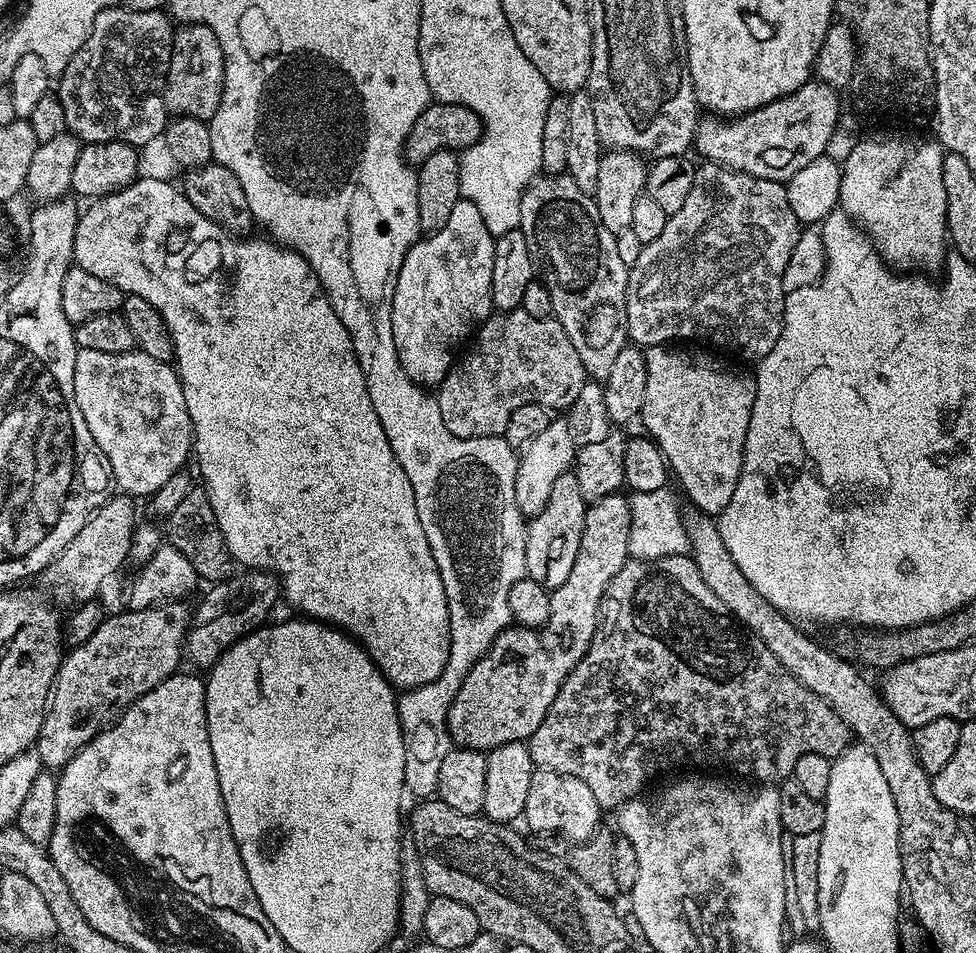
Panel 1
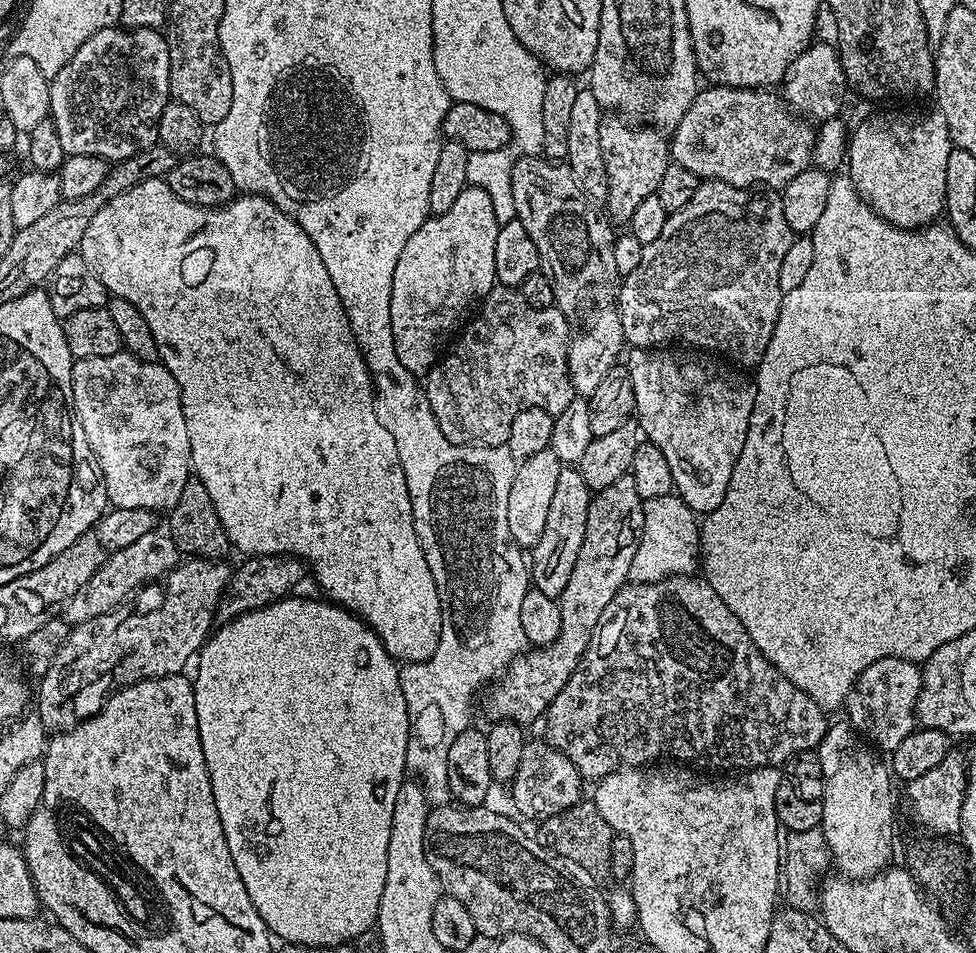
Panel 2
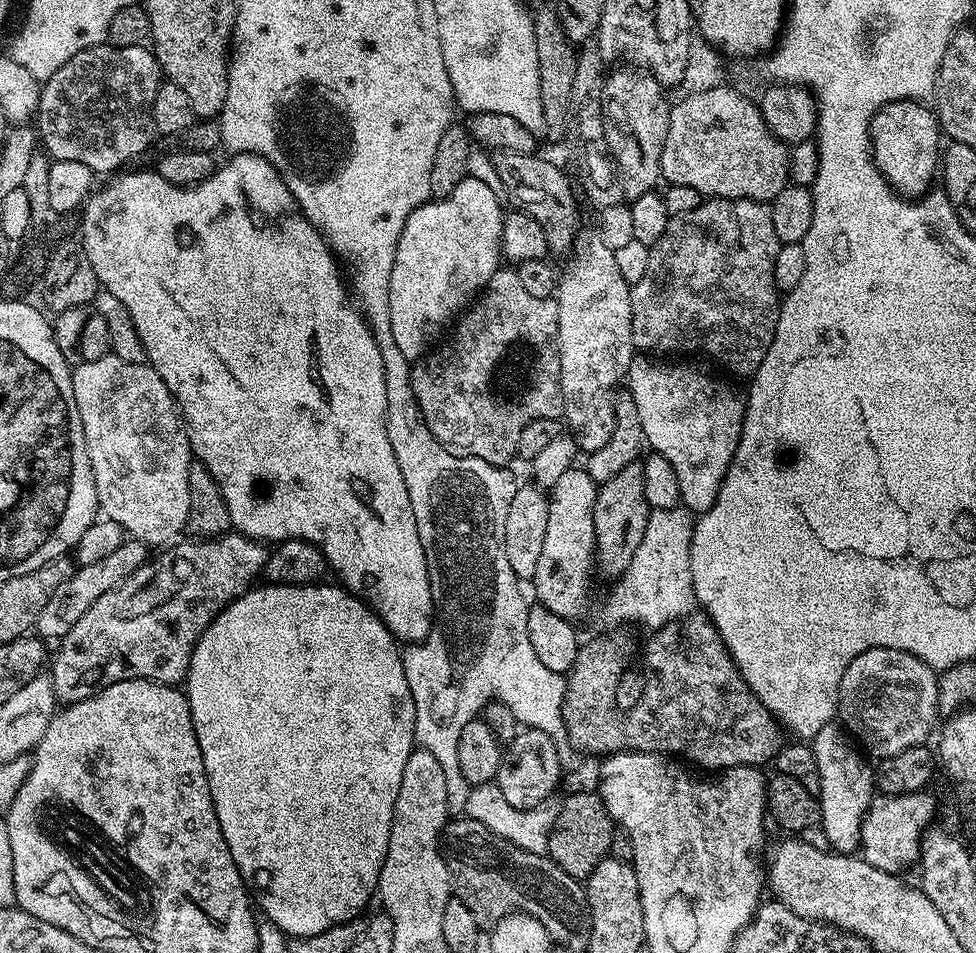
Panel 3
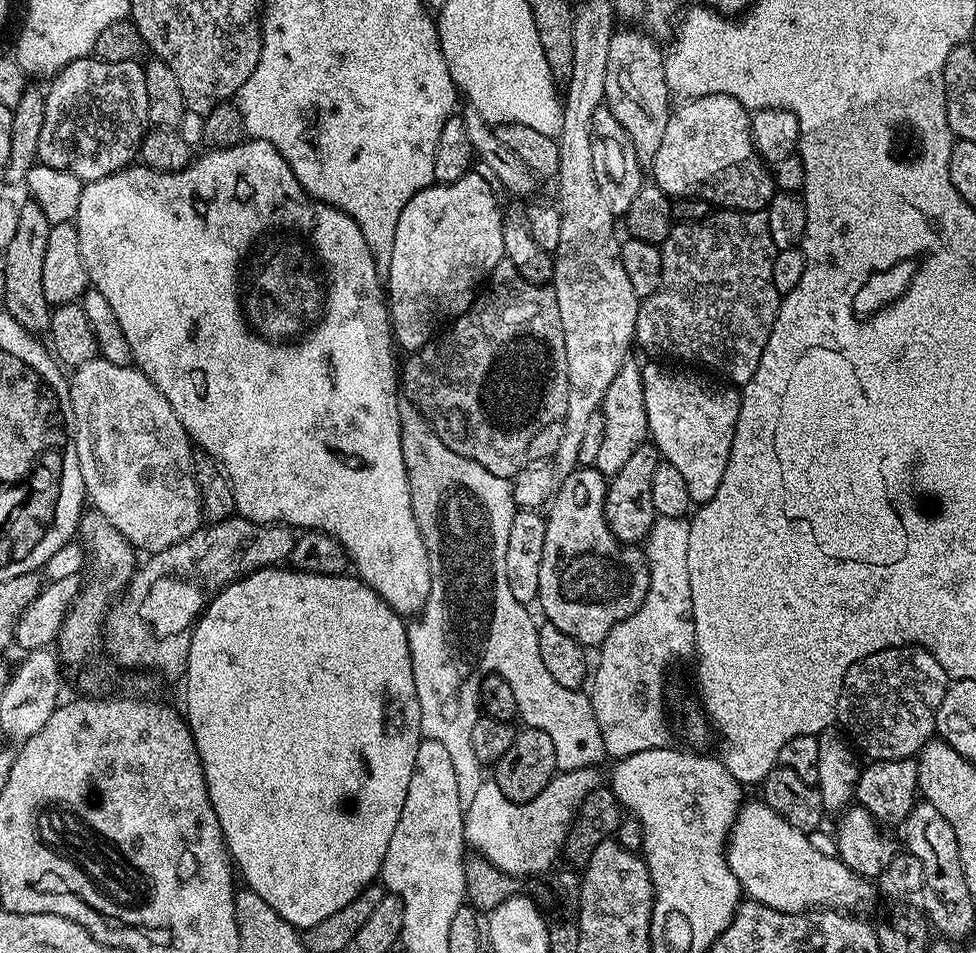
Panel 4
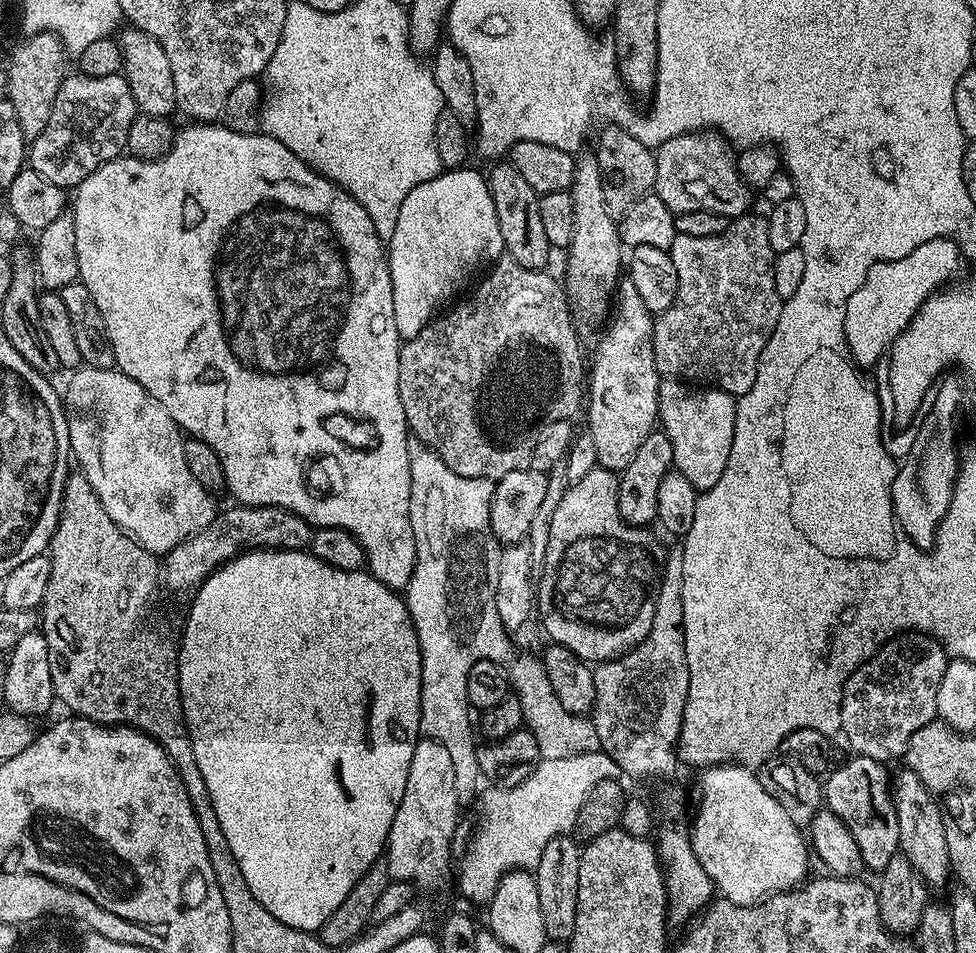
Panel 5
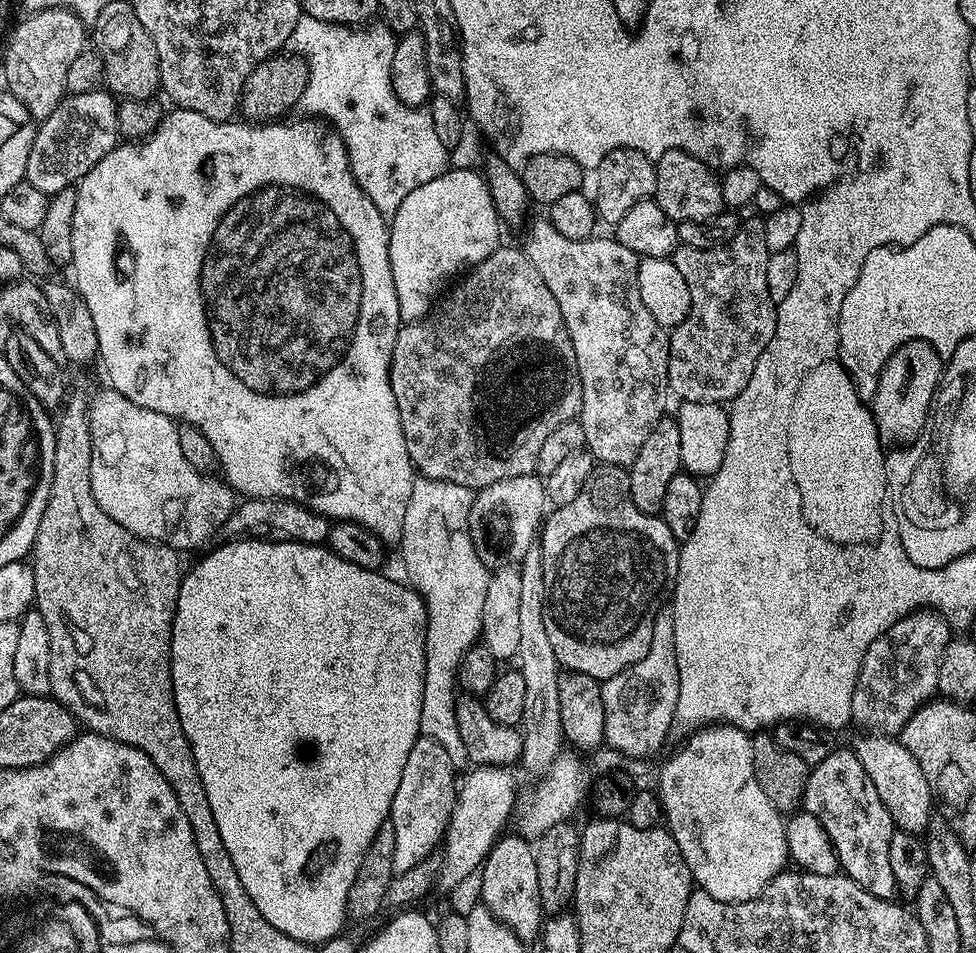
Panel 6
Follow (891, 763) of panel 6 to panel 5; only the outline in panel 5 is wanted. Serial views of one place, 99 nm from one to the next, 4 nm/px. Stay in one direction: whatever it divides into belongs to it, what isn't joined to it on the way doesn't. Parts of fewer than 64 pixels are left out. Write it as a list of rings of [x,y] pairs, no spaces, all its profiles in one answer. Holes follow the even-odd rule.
[[[906,766],[901,767],[901,772],[897,776],[895,773],[890,784],[890,791],[892,805],[898,814],[899,851],[910,858],[910,862],[918,870],[918,874],[924,879],[929,889],[936,890],[942,887],[947,882],[948,876],[950,880],[952,863],[950,854],[946,850],[944,813],[936,797],[930,790],[926,790],[922,778],[918,778],[918,774],[914,774],[914,770]]]

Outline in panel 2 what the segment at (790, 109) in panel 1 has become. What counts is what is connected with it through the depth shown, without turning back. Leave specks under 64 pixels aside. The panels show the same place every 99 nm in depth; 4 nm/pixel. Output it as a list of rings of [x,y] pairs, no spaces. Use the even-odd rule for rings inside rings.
[[[708,86],[708,89],[697,91],[692,99],[692,105],[686,114],[682,114],[682,120],[670,132],[670,156],[675,163],[682,165],[690,174],[699,176],[701,181],[721,180],[730,186],[751,189],[753,186],[763,186],[768,190],[782,190],[804,168],[809,167],[812,159],[812,147],[815,144],[816,132],[813,125],[807,119],[801,118],[791,111],[786,110],[786,105],[779,95],[772,90],[757,90],[754,88],[730,88],[727,86]]]

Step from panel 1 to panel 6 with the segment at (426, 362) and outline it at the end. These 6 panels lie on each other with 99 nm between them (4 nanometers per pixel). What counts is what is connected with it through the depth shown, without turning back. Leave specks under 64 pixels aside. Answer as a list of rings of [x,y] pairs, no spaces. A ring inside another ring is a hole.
[[[452,166],[438,178],[410,190],[410,194],[406,194],[406,202],[398,206],[388,229],[390,270],[394,274],[394,290],[398,294],[401,321],[423,320],[432,311],[437,297],[445,291],[444,283],[451,276],[459,277],[465,270],[475,268],[490,258],[495,248],[501,247],[500,230],[502,223],[491,201],[491,190],[479,171],[471,172],[468,168]]]

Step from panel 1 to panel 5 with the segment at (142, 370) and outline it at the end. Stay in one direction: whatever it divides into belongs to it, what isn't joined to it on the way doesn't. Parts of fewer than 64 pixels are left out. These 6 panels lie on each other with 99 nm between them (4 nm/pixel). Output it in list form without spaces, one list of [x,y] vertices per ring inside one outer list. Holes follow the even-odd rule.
[[[81,366],[71,373],[72,376],[68,380],[68,389],[63,389],[62,403],[64,412],[68,415],[68,437],[70,438],[70,452],[78,463],[79,471],[83,472],[84,477],[90,482],[90,486],[94,486],[94,494],[98,494],[98,498],[102,502],[102,506],[106,510],[106,514],[110,514],[110,518],[114,518],[114,522],[128,533],[133,540],[143,546],[147,552],[153,554],[167,554],[170,550],[174,550],[174,546],[178,546],[186,538],[190,538],[194,534],[198,534],[206,526],[212,524],[212,520],[216,517],[218,505],[215,504],[213,493],[206,491],[202,486],[198,486],[198,478],[194,478],[194,474],[190,474],[190,466],[186,466],[186,454],[184,453],[185,433],[174,422],[174,418],[170,418],[170,414],[158,401],[154,399],[146,390],[142,390],[142,386],[138,386],[138,382],[134,378],[130,378],[126,373],[116,368],[89,368]]]

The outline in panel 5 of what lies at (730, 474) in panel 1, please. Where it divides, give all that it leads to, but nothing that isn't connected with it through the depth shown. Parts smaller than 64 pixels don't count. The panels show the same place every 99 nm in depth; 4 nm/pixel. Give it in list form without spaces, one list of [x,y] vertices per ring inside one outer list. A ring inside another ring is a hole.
[[[667,378],[660,381],[658,424],[674,446],[672,463],[675,471],[683,474],[697,493],[710,490],[714,482],[722,478],[726,462],[730,462],[730,446],[734,446],[736,401],[737,397],[721,388],[693,386],[682,380]]]

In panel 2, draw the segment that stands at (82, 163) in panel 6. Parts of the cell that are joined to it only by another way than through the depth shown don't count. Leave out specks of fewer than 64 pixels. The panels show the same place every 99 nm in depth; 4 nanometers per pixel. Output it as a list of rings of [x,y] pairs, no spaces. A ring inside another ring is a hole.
[[[120,26],[107,27],[98,30],[92,37],[87,38],[82,43],[81,48],[64,66],[58,71],[56,76],[50,80],[50,110],[49,117],[54,122],[58,130],[58,142],[62,146],[65,157],[69,156],[101,156],[102,159],[109,162],[119,162],[130,158],[130,154],[138,154],[150,146],[158,143],[160,135],[158,134],[158,122],[162,110],[170,103],[170,54],[168,53],[168,37],[163,31],[154,28],[134,28],[125,30]]]

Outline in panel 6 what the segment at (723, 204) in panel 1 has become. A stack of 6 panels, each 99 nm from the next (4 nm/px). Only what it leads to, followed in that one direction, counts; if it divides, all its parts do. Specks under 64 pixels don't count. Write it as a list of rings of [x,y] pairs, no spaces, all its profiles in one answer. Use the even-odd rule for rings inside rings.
[[[745,219],[737,232],[727,243],[720,244],[710,249],[695,249],[694,246],[680,246],[672,253],[670,259],[674,266],[678,266],[682,278],[686,278],[686,286],[690,286],[690,310],[680,325],[671,329],[668,337],[668,387],[673,397],[680,396],[681,401],[693,400],[694,402],[710,402],[711,404],[724,404],[732,401],[735,396],[746,390],[746,382],[750,382],[750,374],[754,374],[754,366],[758,362],[758,354],[766,350],[766,342],[774,338],[776,329],[776,306],[770,298],[770,290],[766,290],[766,262],[768,261],[768,247],[766,246],[766,234],[764,233],[764,221]]]

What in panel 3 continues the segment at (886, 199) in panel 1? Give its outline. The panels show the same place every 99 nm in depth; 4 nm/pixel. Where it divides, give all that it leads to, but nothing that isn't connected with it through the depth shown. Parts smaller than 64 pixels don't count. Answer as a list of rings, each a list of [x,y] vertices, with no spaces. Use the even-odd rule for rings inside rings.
[[[895,100],[886,104],[872,115],[870,125],[872,134],[872,161],[878,170],[888,179],[889,184],[899,195],[905,198],[919,198],[933,187],[932,179],[937,179],[938,165],[942,160],[942,133],[935,111],[927,103],[919,100]]]

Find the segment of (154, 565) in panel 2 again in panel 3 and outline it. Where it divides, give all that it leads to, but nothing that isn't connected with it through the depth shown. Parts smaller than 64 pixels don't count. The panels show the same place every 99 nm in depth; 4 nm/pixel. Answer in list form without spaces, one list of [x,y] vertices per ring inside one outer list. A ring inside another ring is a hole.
[[[128,538],[125,539],[124,544],[118,546],[118,550],[107,555],[106,558],[84,567],[77,567],[71,578],[62,586],[58,586],[58,590],[54,590],[50,602],[42,606],[42,614],[38,614],[34,625],[35,635],[44,642],[59,641],[60,637],[70,630],[70,626],[74,626],[74,622],[78,622],[78,618],[82,618],[82,614],[86,614],[86,610],[90,610],[90,606],[98,602],[98,598],[102,598],[102,594],[114,590],[127,576],[134,574],[134,570],[148,563],[149,559],[149,545],[142,543],[141,540]]]

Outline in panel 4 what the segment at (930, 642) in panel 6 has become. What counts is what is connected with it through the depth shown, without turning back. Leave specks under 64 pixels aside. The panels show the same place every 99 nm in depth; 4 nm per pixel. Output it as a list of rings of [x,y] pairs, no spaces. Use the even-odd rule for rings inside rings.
[[[883,648],[850,666],[842,682],[835,723],[841,724],[839,727],[846,733],[847,739],[861,753],[864,751],[869,761],[907,760],[915,757],[920,749],[933,739],[935,732],[932,731],[937,731],[938,728],[938,706],[942,706],[942,698],[949,683],[950,678],[944,673],[942,666],[938,666],[938,662],[924,648]]]

